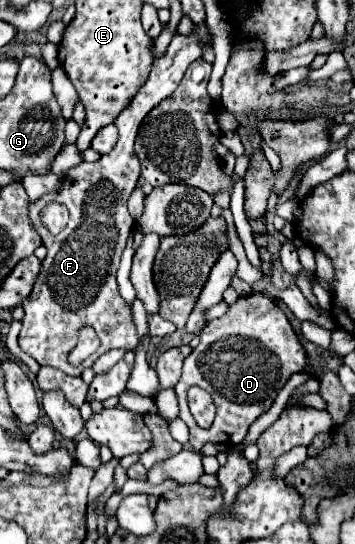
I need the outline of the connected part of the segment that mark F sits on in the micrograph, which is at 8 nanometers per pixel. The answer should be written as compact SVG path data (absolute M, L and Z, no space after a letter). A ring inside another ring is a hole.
M195 26L191 36L177 34L173 36L167 52L157 56L151 68L147 82L141 86L137 96L129 102L129 106L117 116L115 126L119 130L119 138L115 148L109 154L103 154L97 162L81 162L63 176L61 188L53 194L46 194L35 202L29 202L29 218L31 223L47 248L47 256L41 262L41 270L37 274L33 292L29 294L27 302L23 302L23 328L19 334L19 348L33 356L41 366L57 368L69 376L81 376L85 368L91 368L99 356L113 350L135 350L139 344L137 328L133 322L131 306L123 300L117 290L115 272L119 268L119 260L127 242L135 220L127 212L129 194L135 190L139 180L139 160L133 152L133 142L139 124L143 118L161 102L165 100L175 88L179 86L187 66L201 58L201 40L211 42L211 34L207 26ZM49 202L65 204L69 208L69 224L65 226L59 236L49 236L39 214ZM93 324L97 328L97 336L101 336L99 349L79 368L73 368L65 356L77 342L77 328Z

